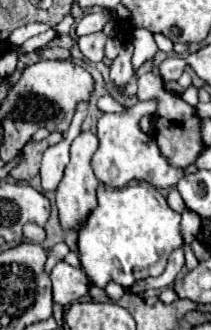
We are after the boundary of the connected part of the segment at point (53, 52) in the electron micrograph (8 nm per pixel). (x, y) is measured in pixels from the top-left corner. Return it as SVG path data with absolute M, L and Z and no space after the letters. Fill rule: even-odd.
M48 46L38 50L42 60L68 60L70 58L70 50L66 48L58 48L58 46Z

